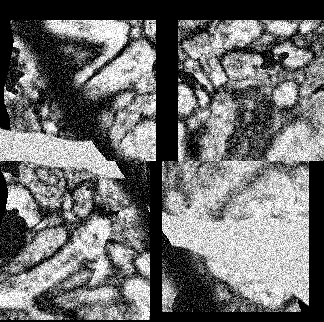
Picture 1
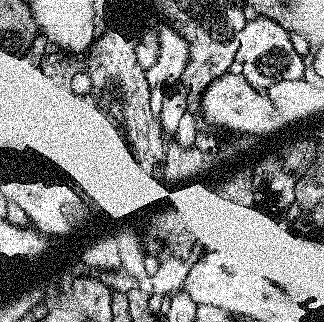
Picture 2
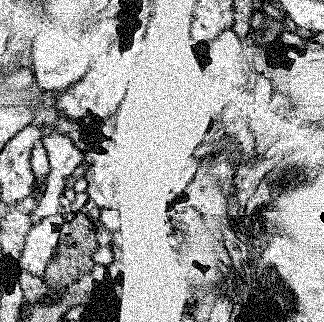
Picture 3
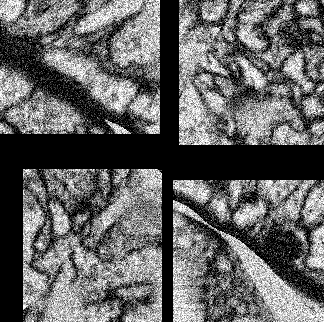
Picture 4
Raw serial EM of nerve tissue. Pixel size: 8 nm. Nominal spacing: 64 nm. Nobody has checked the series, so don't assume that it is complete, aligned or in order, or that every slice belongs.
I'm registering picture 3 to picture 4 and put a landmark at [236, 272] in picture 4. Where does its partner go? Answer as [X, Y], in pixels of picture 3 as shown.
[243, 277]

